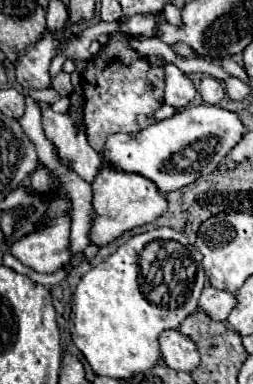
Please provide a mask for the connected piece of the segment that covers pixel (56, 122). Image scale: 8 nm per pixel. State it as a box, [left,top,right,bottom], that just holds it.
[41,104,101,184]

